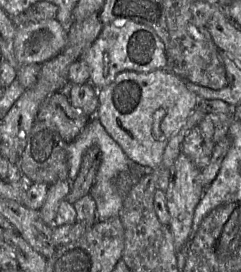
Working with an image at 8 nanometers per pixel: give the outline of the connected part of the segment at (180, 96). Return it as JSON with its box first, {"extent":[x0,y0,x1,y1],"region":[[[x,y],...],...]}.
{"extent":[96,69,199,192],"region":[[[167,69],[145,73],[123,71],[110,85],[98,90],[99,105],[96,115],[132,162],[157,172],[157,188],[166,192],[170,182],[170,169],[162,166],[164,151],[176,130],[199,105],[199,98],[187,88],[183,78]]]}

